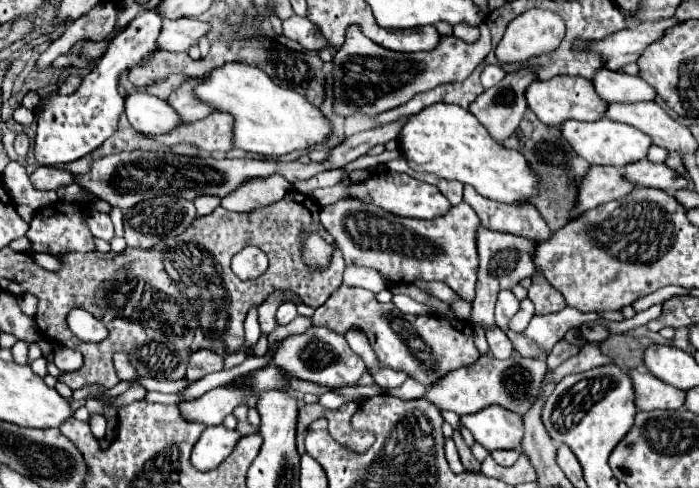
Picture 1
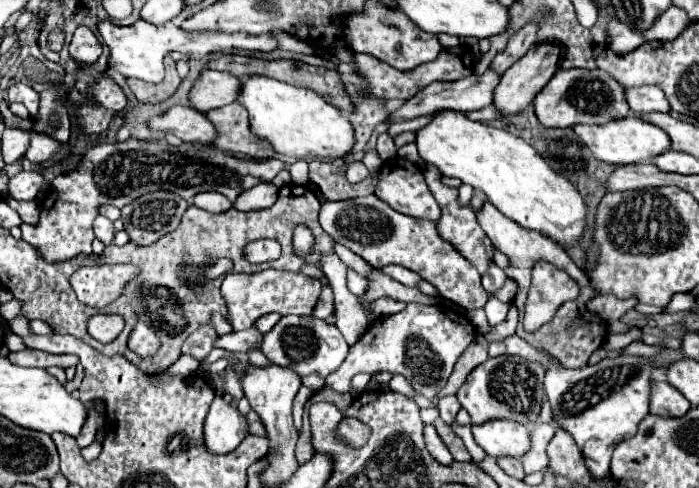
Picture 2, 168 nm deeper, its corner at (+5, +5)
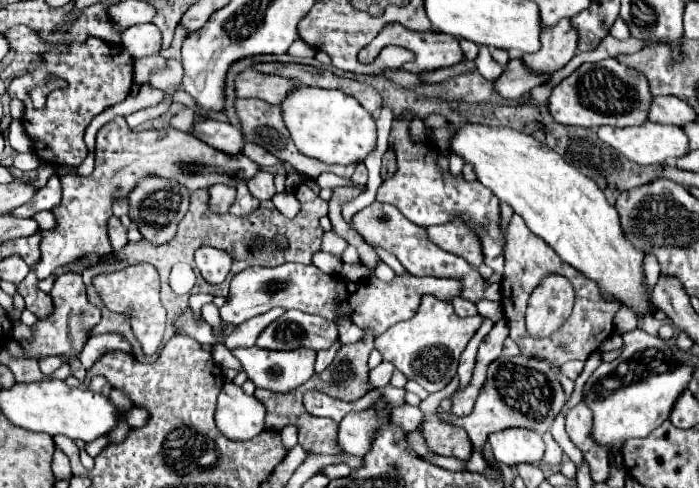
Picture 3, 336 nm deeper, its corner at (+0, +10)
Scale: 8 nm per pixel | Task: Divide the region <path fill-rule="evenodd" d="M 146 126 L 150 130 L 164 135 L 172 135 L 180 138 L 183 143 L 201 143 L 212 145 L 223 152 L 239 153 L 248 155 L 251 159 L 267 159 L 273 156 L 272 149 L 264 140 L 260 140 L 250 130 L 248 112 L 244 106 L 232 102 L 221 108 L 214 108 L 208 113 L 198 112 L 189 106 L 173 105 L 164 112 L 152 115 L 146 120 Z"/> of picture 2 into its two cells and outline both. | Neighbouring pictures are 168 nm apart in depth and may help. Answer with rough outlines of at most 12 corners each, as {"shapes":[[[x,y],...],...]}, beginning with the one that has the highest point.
{"shapes":[[[236,101],[205,116],[215,148],[257,160],[273,156],[252,134],[248,112]],[[170,106],[146,126],[183,143],[211,145],[216,137],[205,113]]]}

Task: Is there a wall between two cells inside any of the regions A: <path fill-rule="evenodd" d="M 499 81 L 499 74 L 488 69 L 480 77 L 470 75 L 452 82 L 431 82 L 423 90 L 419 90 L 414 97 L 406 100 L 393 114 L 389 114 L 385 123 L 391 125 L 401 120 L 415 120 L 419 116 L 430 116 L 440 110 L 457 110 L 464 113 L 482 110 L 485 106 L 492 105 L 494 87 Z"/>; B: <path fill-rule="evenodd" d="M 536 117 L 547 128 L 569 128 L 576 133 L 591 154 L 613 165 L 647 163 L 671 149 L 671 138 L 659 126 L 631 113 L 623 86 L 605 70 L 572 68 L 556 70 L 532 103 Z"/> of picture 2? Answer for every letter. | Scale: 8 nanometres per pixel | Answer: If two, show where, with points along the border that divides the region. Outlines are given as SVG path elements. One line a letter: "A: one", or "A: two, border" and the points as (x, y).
A: one
B: two, border (630, 112), (626, 117), (612, 119), (601, 124), (575, 123), (570, 126)

